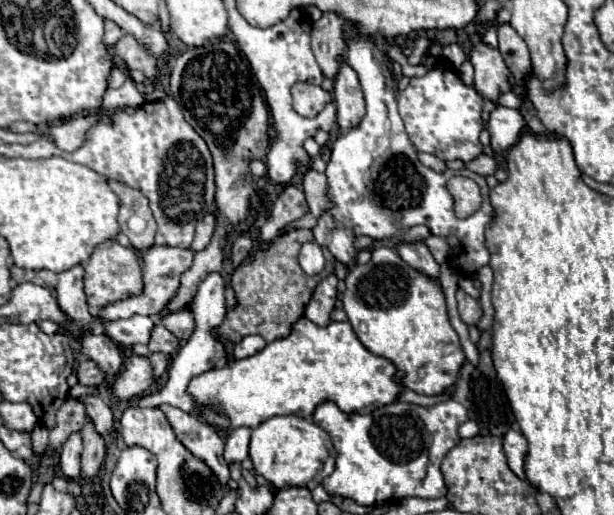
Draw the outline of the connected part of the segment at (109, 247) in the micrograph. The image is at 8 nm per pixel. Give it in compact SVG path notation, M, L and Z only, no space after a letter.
M116 241L100 243L94 249L94 253L92 253L90 261L86 263L84 271L86 271L84 273L84 293L86 293L88 305L92 309L106 307L110 303L122 301L122 299L132 297L132 295L140 295L140 291L144 287L144 283L142 283L142 267L140 267L140 259L138 259L136 251L126 249Z

